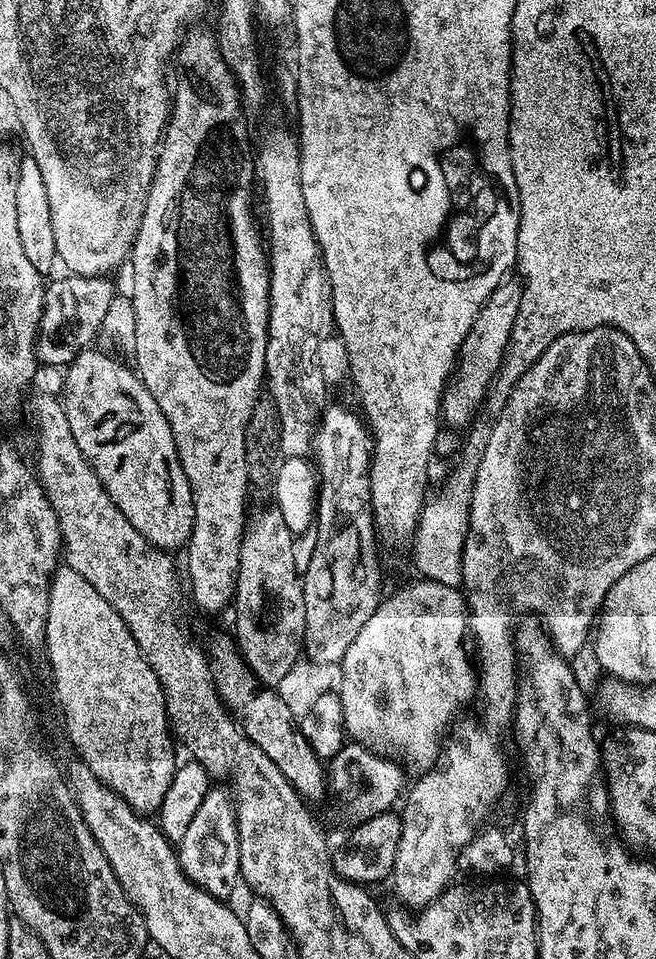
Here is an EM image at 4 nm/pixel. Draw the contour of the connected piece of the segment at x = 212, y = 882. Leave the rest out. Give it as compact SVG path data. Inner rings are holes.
M204 798L186 835L177 845L177 856L181 870L197 887L204 888L214 897L226 900L239 881L241 847L237 840L236 806L234 800L224 804L224 816L228 816L228 820L220 820L220 824L232 824L232 828L220 828L216 820L208 820L208 816L212 816L212 808L208 808L208 804L212 804L212 800ZM208 824L212 824L212 828L208 828Z

